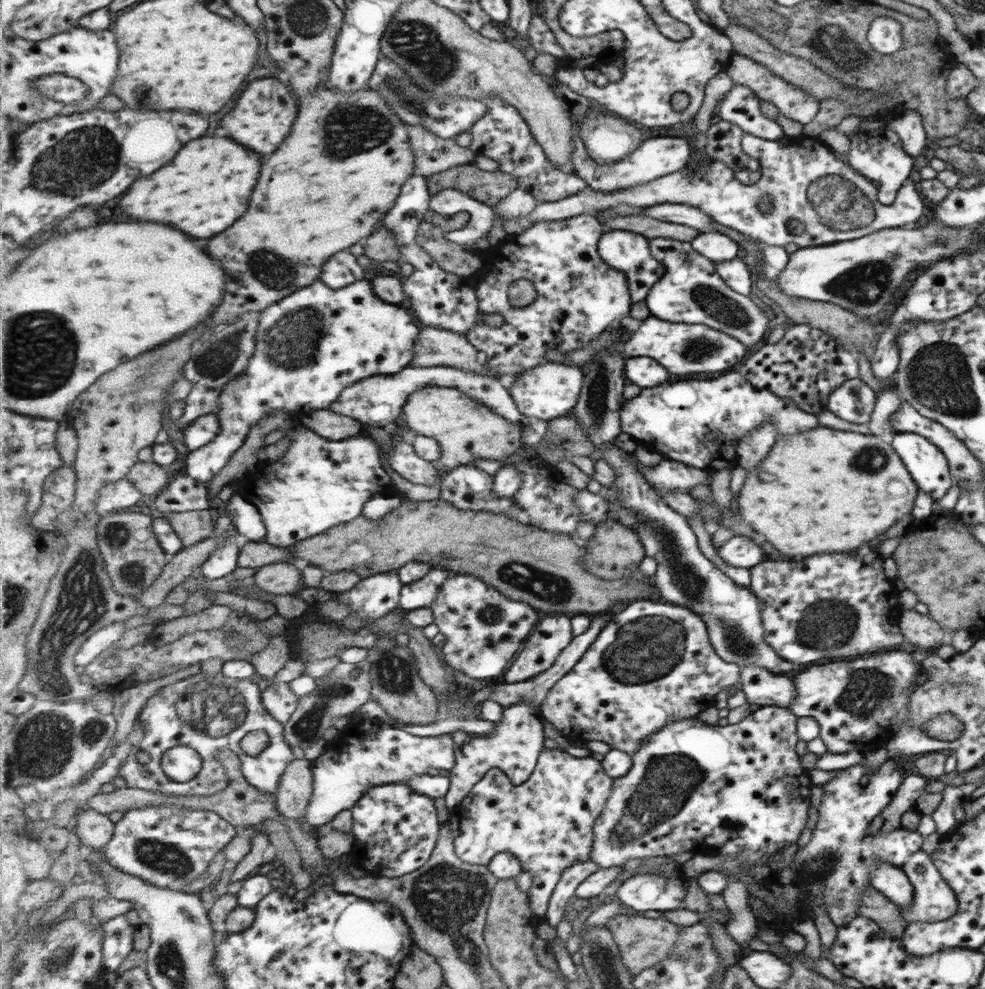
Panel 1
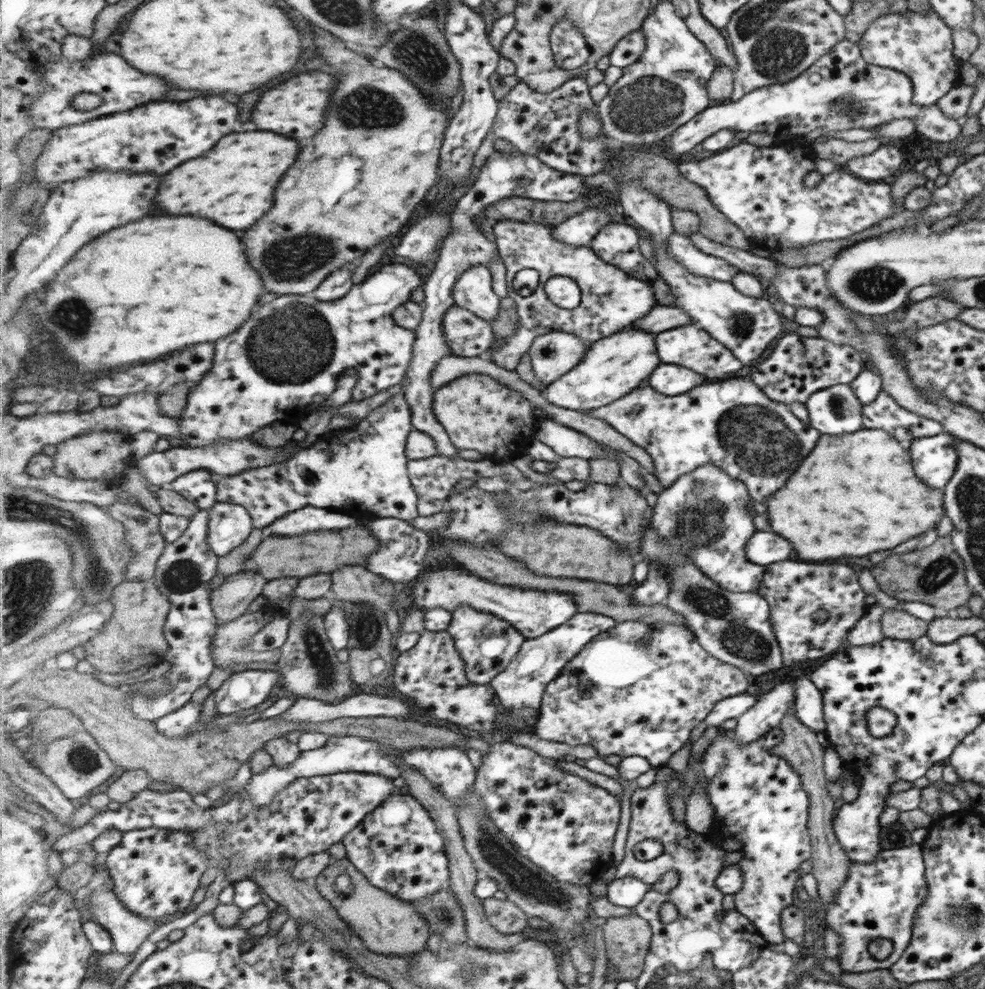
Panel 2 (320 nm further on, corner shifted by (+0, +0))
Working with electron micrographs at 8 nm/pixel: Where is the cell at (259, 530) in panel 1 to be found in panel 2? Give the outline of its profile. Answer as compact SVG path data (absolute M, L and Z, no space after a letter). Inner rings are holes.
M305 507L287 517L280 518L268 528L265 536L297 536L316 530L341 530L356 526L359 523L353 516L337 513L330 509Z

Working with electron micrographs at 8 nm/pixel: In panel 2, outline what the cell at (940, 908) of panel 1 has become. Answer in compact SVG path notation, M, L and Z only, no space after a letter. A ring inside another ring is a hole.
M919 843L882 850L875 861L867 864L853 862L837 900L832 905L827 904L827 908L822 908L820 912L822 927L837 930L836 933L840 934L841 954L838 961L842 972L888 969L900 960L911 938L917 910L925 904L925 898L929 898L929 886ZM875 938L886 938L891 942L892 951L885 960L875 960L866 952L866 946Z

